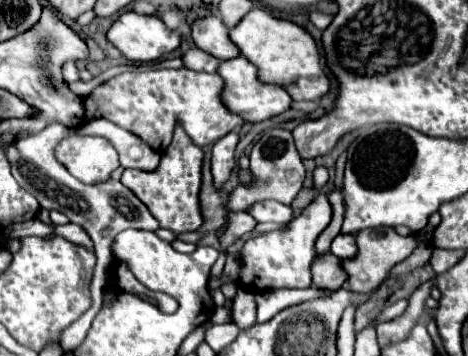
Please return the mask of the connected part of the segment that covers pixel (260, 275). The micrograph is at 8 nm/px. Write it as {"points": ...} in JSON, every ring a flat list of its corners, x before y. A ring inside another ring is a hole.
{"points":[[317,194,313,202,283,230,253,236,243,246,245,264,239,274,239,282,251,290,263,288,309,288,311,286,311,262,315,258,315,240,327,228,331,220,329,194]]}

